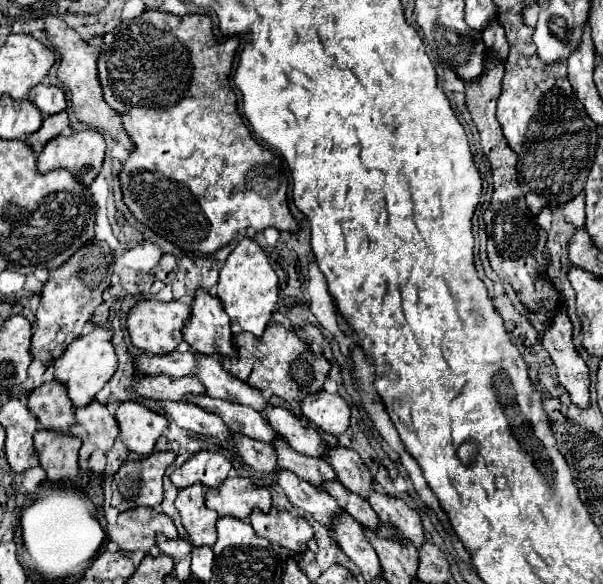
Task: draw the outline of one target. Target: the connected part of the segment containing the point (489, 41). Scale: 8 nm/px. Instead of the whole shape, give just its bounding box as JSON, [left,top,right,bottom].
[482,19,508,61]

